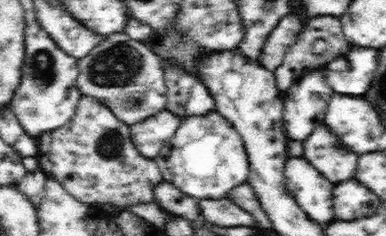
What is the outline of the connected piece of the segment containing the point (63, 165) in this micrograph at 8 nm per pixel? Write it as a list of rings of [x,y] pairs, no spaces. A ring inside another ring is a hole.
[[[82,96],[82,98],[78,101],[77,109],[74,113],[74,116],[61,127],[57,129],[51,130],[50,132],[43,133],[37,138],[38,145],[38,153],[37,160],[39,160],[39,169],[42,171],[47,177],[51,177],[54,181],[60,183],[60,185],[68,192],[74,199],[85,204],[111,204],[113,206],[119,206],[123,208],[123,206],[137,206],[147,204],[148,202],[156,202],[155,199],[155,187],[162,183],[163,174],[161,173],[161,168],[157,165],[157,162],[153,158],[147,158],[143,156],[142,153],[139,153],[139,150],[135,148],[133,145],[133,141],[131,141],[131,132],[129,129],[130,125],[127,125],[125,122],[122,122],[113,114],[113,112],[106,106],[103,105],[99,100],[89,97]]]

